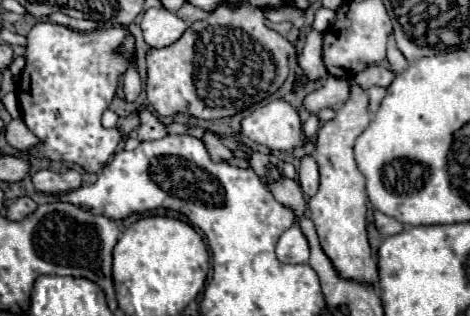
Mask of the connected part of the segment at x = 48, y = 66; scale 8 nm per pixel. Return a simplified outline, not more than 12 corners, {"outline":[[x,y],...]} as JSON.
{"outline":[[37,22],[17,84],[37,144],[99,172],[127,28]]}

